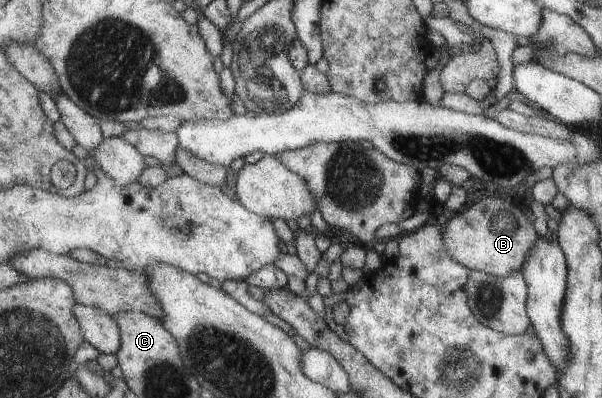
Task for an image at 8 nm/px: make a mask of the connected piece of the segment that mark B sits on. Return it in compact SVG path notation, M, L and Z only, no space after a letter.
M496 197L479 200L441 228L446 249L459 264L500 277L514 270L521 271L526 252L536 240L532 225L528 219L524 219L524 212L516 205Z

